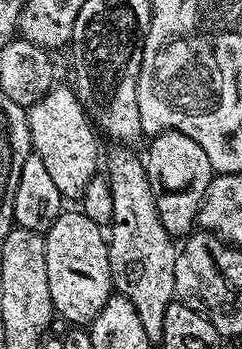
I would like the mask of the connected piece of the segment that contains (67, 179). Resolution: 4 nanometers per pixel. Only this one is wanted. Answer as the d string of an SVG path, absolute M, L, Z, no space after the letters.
M54 85L39 101L28 108L29 132L33 142L32 154L38 155L47 169L51 181L55 181L55 189L66 200L80 200L87 189L93 175L98 174L97 139L88 113L77 99L77 93L72 86Z

